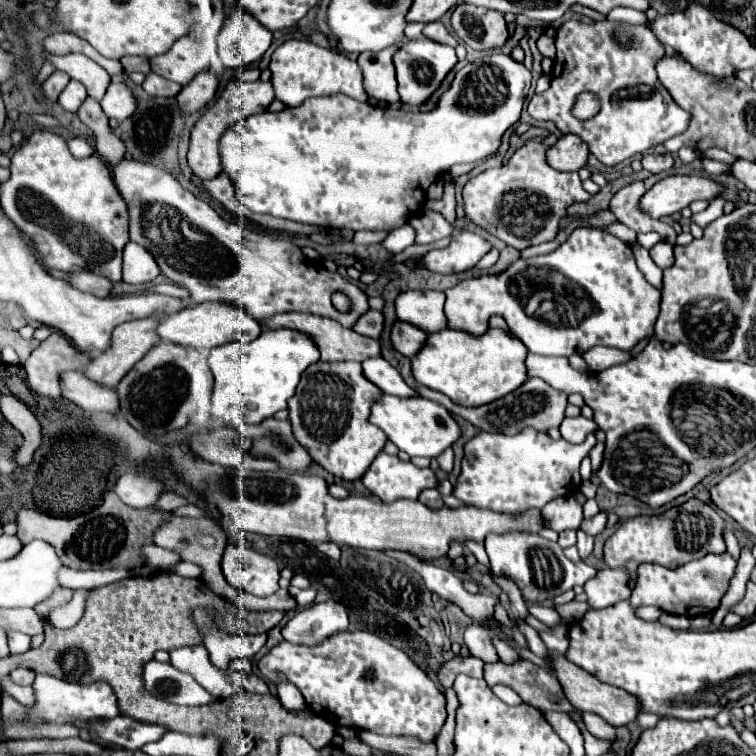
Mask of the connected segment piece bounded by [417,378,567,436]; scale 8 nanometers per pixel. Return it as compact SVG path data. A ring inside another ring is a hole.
M529 378L523 386L519 386L515 392L499 398L499 400L493 400L489 404L483 404L483 406L459 406L455 402L451 402L451 398L447 398L445 394L441 392L435 392L431 388L425 388L425 386L417 386L419 394L423 398L429 398L429 400L437 400L439 404L443 404L447 410L451 410L453 414L457 416L463 416L465 420L469 420L473 426L477 426L479 430L483 432L497 432L497 434L519 434L521 430L525 428L533 428L537 432L547 432L549 428L557 428L563 418L565 418L565 408L567 408L567 394L561 392L561 390L555 390L551 388L545 380L541 378Z

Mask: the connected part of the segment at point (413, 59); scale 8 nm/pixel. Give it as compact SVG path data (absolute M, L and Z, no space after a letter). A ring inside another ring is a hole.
M421 36L415 40L407 40L407 44L401 46L399 52L395 52L393 62L397 68L397 82L401 84L399 86L401 102L421 106L435 92L435 88L441 84L447 72L457 64L457 56L455 56L455 48Z

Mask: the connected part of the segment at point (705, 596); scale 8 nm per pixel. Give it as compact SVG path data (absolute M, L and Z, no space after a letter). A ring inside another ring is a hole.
M707 554L705 558L687 562L677 568L665 568L659 564L643 564L637 570L637 584L631 592L631 606L657 606L663 612L677 616L695 616L699 612L713 612L719 600L729 588L737 562L731 554Z

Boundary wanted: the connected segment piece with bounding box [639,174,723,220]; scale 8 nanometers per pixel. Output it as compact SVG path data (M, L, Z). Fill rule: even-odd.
M667 176L643 194L639 208L659 220L681 212L695 200L713 200L721 190L721 184L703 176Z

